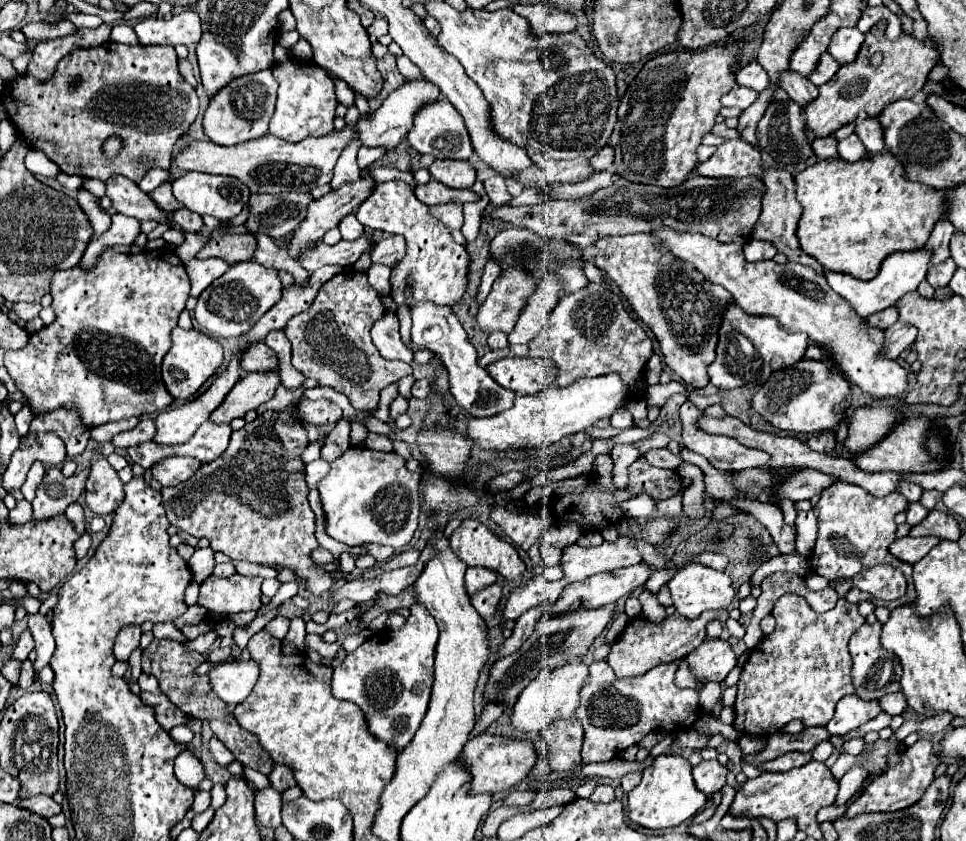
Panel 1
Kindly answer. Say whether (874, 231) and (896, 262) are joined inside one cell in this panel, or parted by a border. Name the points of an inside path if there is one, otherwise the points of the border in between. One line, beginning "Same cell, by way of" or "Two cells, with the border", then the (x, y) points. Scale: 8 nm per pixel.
Two cells, with the border (825, 271), (845, 273), (845, 275), (855, 279), (868, 281), (877, 276), (880, 266), (887, 255), (895, 251), (912, 251), (926, 246)

